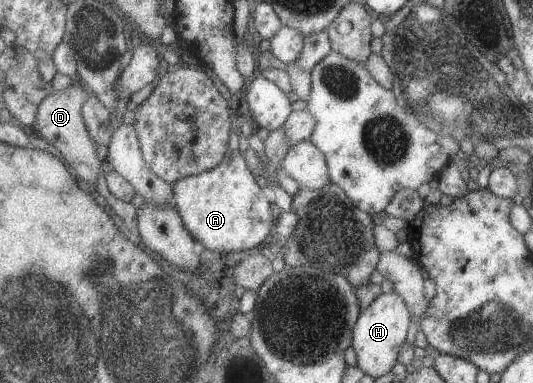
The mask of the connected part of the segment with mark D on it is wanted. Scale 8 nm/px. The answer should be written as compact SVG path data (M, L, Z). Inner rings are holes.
M75 79L65 91L54 91L47 96L39 106L39 115L34 130L45 140L49 141L82 178L94 186L98 178L98 170L108 169L105 161L100 160L100 152L95 140L92 140L89 128L83 117L83 106L92 92L80 79Z

